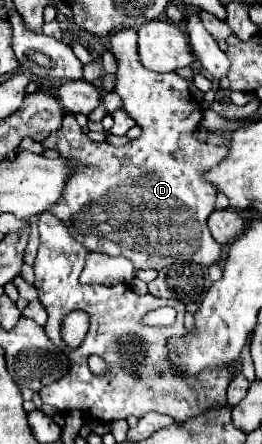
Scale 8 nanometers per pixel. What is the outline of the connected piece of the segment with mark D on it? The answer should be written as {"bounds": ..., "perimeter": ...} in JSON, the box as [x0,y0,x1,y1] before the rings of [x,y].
{"bounds":[43,29,229,271],"perimeter":[[[125,29],[109,35],[107,43],[109,51],[117,59],[117,83],[115,91],[123,99],[123,109],[135,123],[143,129],[143,135],[129,145],[115,147],[107,141],[95,142],[83,133],[75,115],[65,115],[59,131],[49,135],[43,141],[45,149],[59,151],[61,157],[85,163],[81,171],[77,169],[73,177],[67,181],[63,199],[53,205],[51,213],[55,213],[71,231],[71,235],[89,251],[107,253],[113,257],[125,257],[133,261],[135,269],[155,269],[161,271],[165,265],[175,261],[195,261],[199,265],[215,265],[221,261],[221,245],[213,239],[207,217],[215,211],[215,187],[205,183],[203,173],[221,163],[229,149],[221,145],[221,149],[213,149],[213,145],[199,143],[193,137],[197,129],[203,109],[189,93],[189,81],[181,75],[173,73],[155,73],[145,69],[137,57],[137,33],[133,29]]]}

